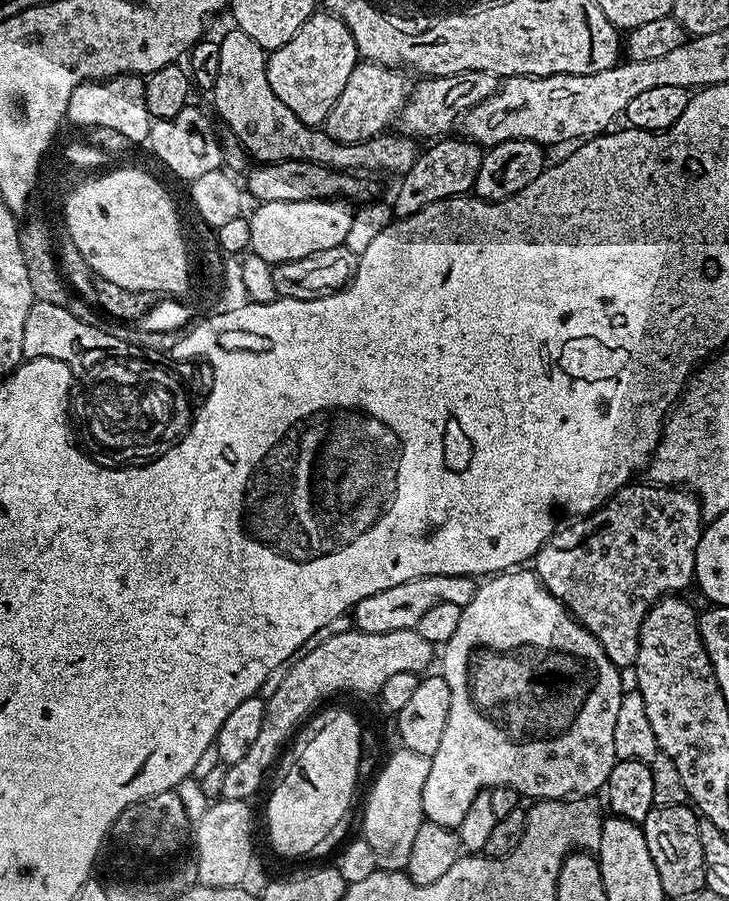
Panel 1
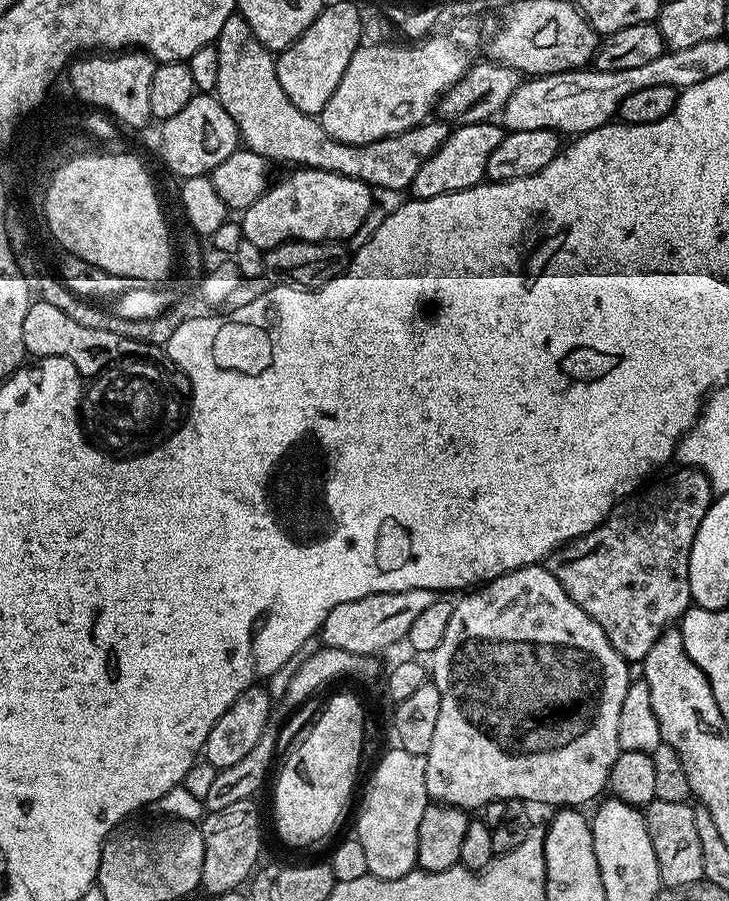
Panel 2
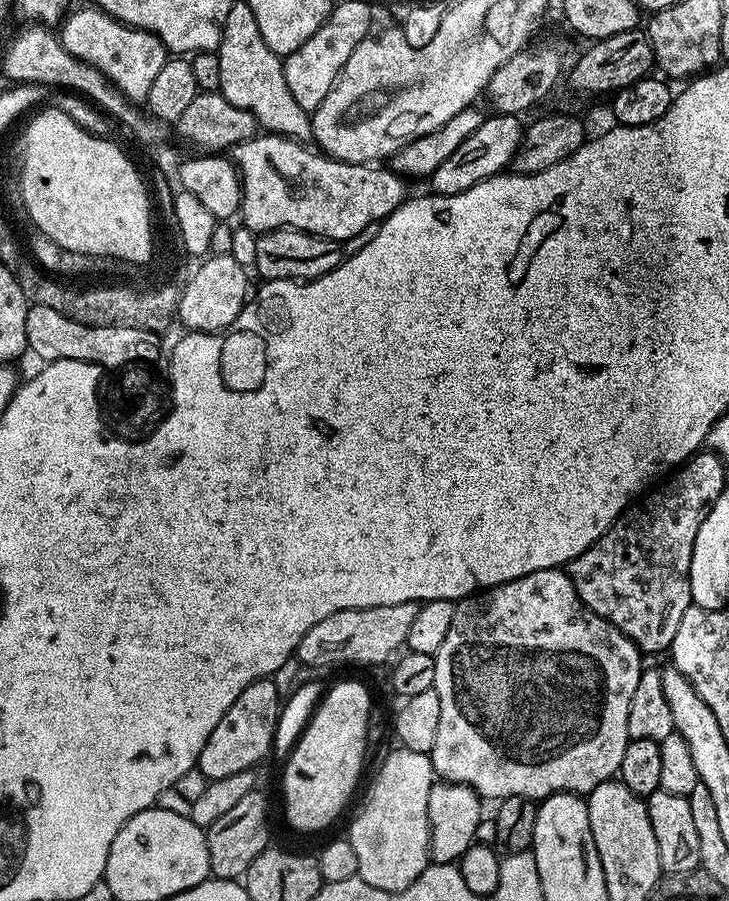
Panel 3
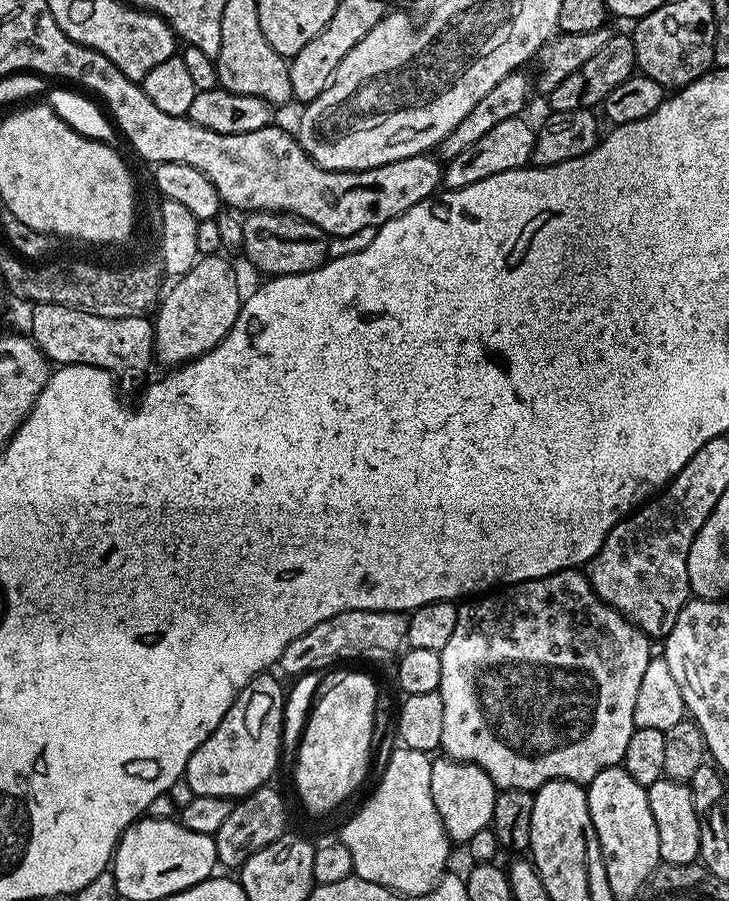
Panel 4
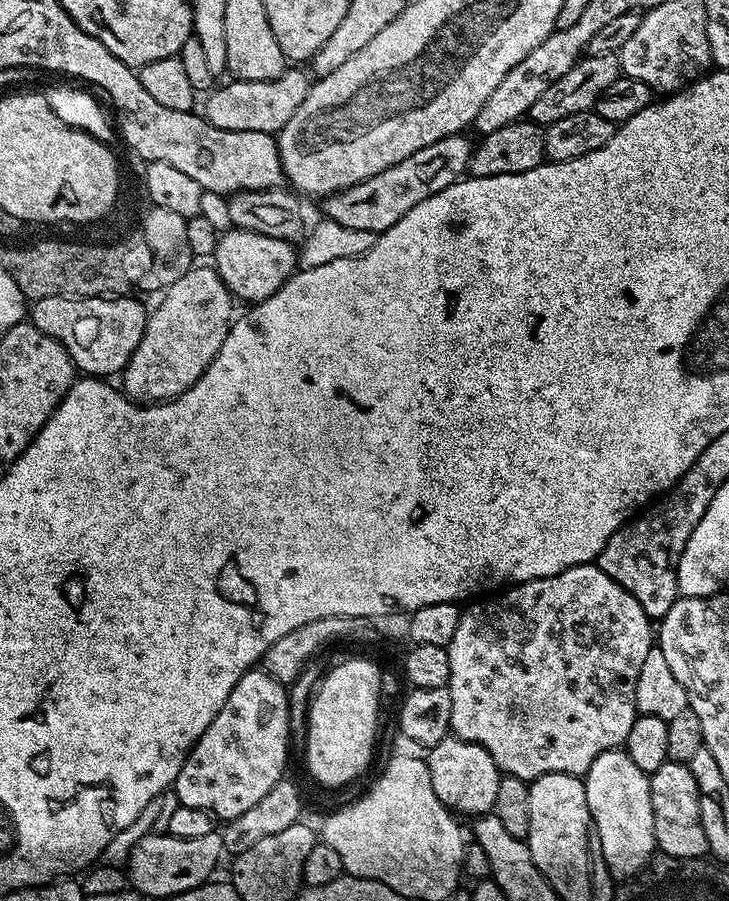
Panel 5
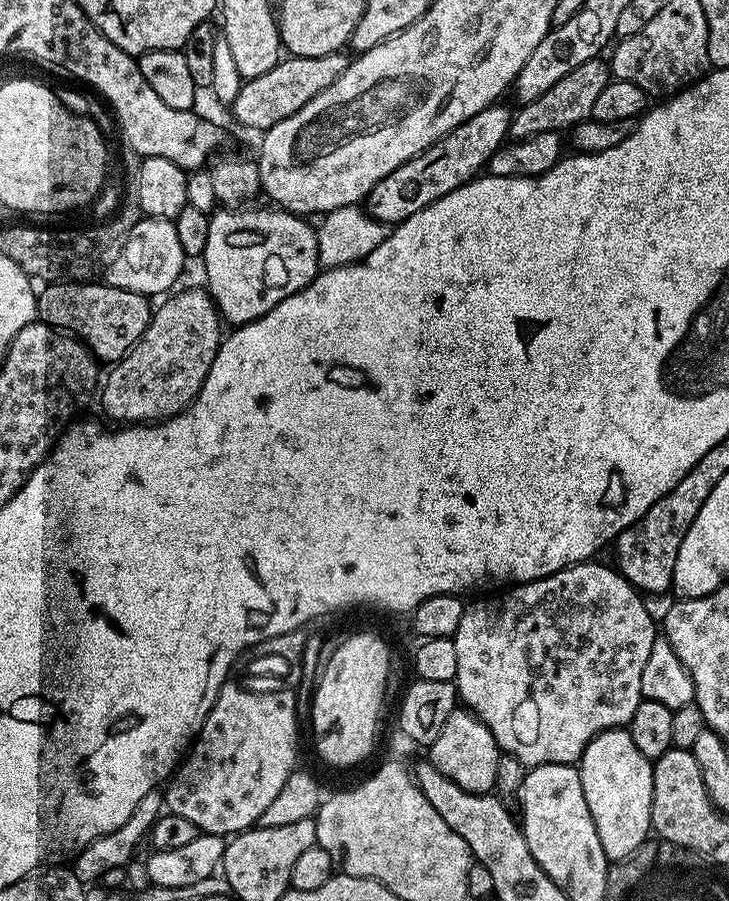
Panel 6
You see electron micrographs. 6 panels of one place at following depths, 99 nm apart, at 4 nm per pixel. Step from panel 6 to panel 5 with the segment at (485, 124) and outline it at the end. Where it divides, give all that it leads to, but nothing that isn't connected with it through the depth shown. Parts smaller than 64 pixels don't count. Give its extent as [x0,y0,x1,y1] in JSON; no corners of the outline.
[323,134,473,234]

